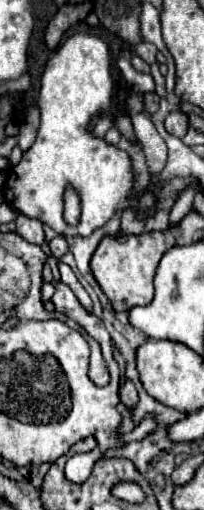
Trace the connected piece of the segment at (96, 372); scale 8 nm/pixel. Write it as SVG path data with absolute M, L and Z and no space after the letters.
M68 320L68 326L74 328L74 330L78 330L78 332L82 332L84 338L86 338L86 342L90 344L90 350L92 350L92 354L90 354L90 372L88 372L90 380L92 380L96 386L106 386L108 380L110 380L110 376L108 376L106 362L104 362L104 358L102 358L102 354L100 354L100 344L98 344L82 326L78 326L74 320Z

